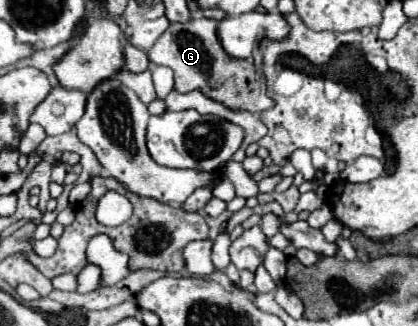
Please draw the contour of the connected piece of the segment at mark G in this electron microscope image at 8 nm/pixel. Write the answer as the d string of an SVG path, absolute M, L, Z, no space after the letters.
M193 18L187 24L171 24L155 46L149 50L149 60L157 66L169 66L175 74L175 90L199 90L207 98L221 102L235 112L263 112L273 108L273 98L267 96L267 78L249 58L233 58L217 40L217 20Z

